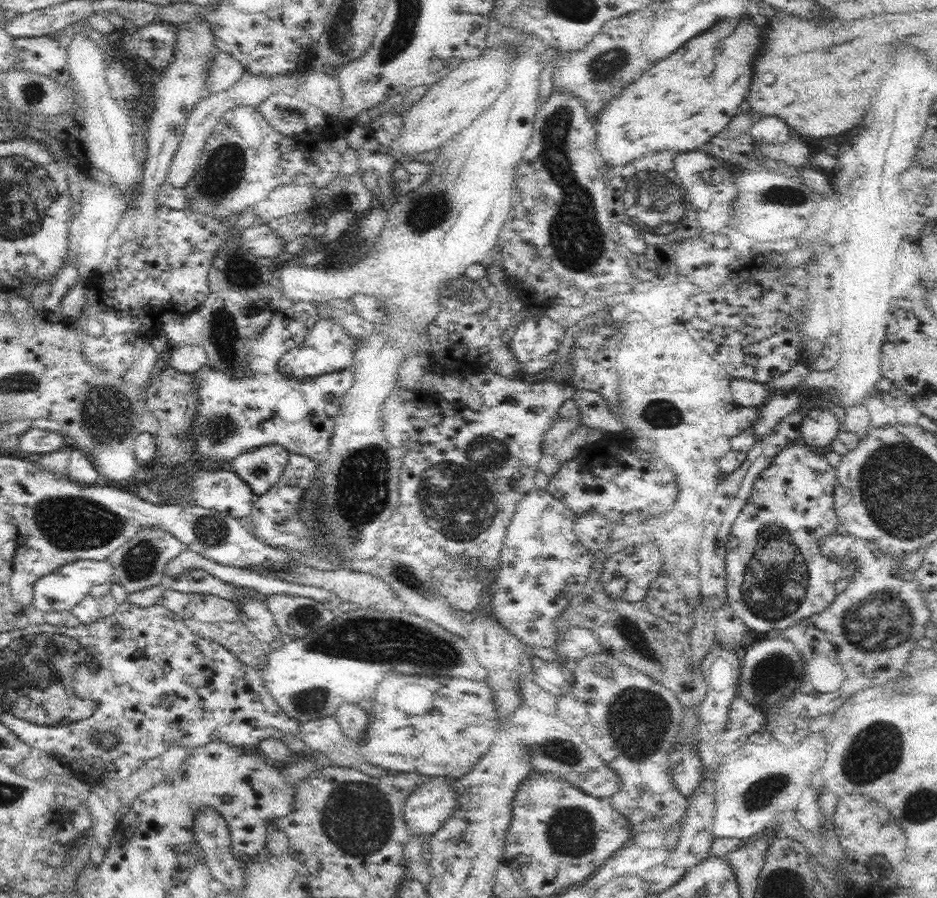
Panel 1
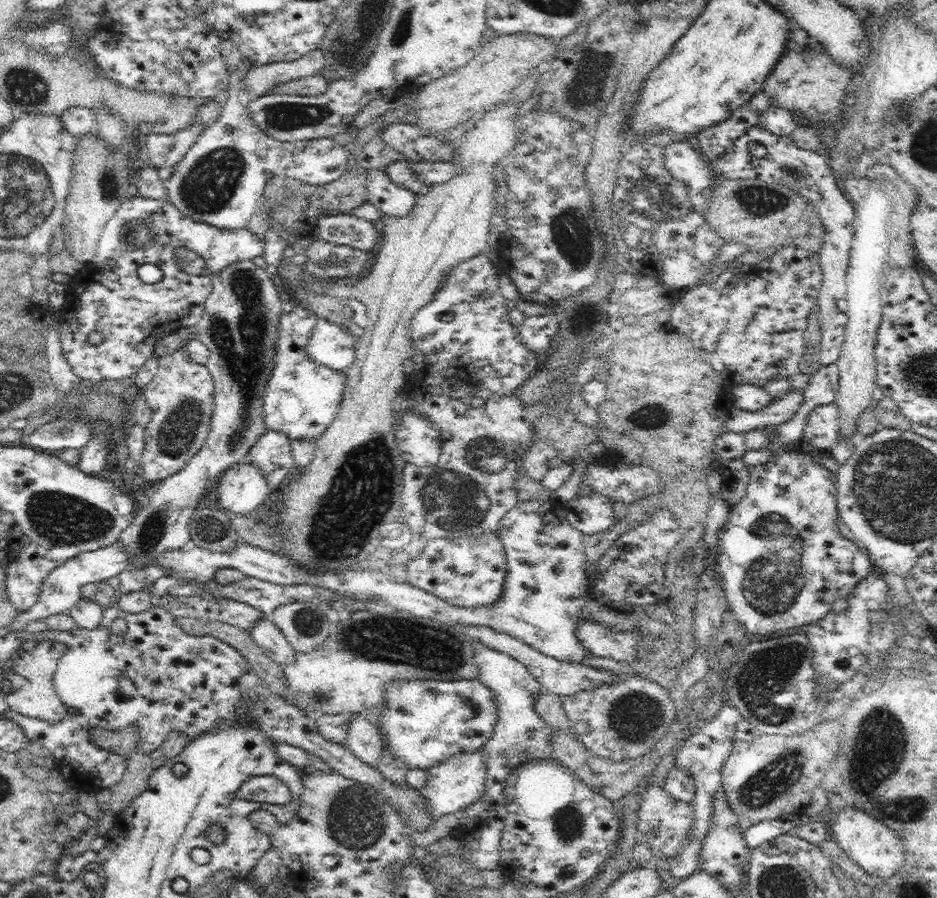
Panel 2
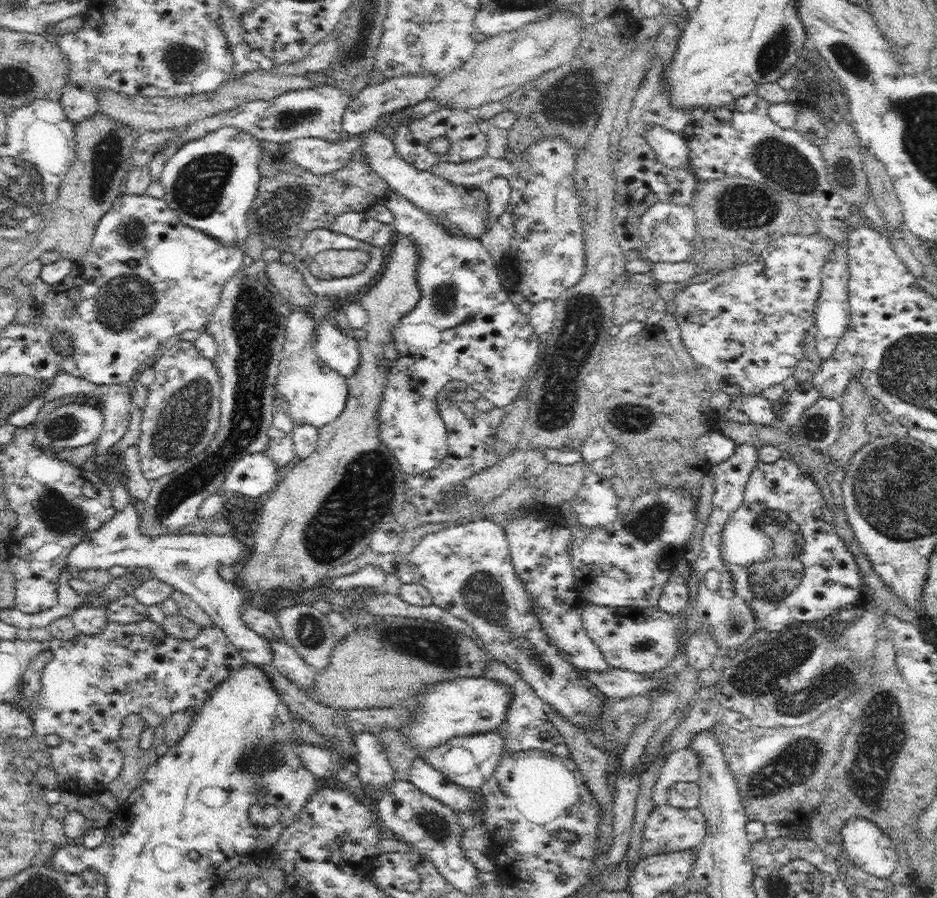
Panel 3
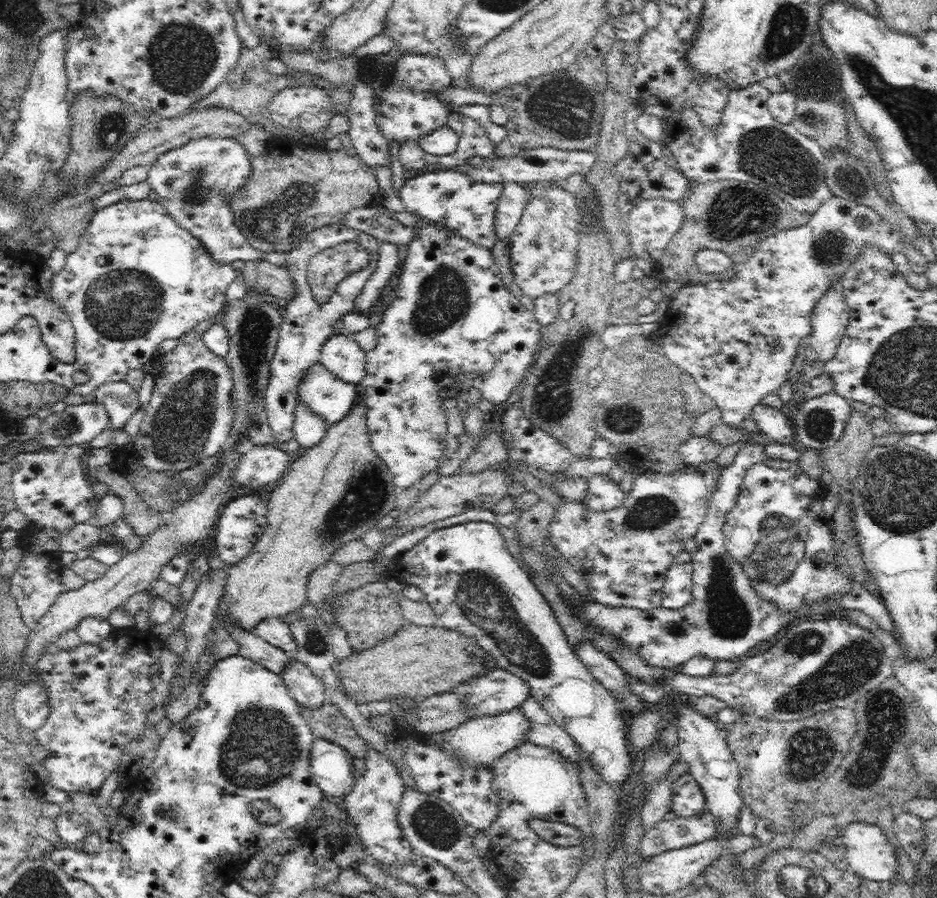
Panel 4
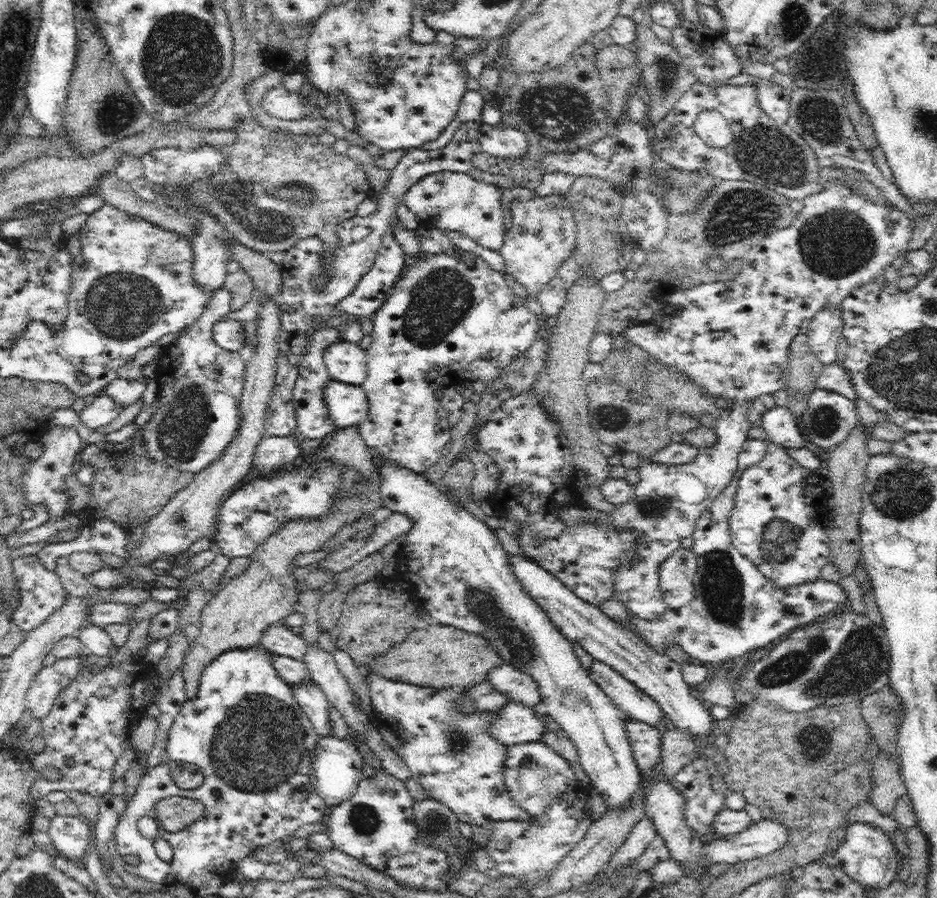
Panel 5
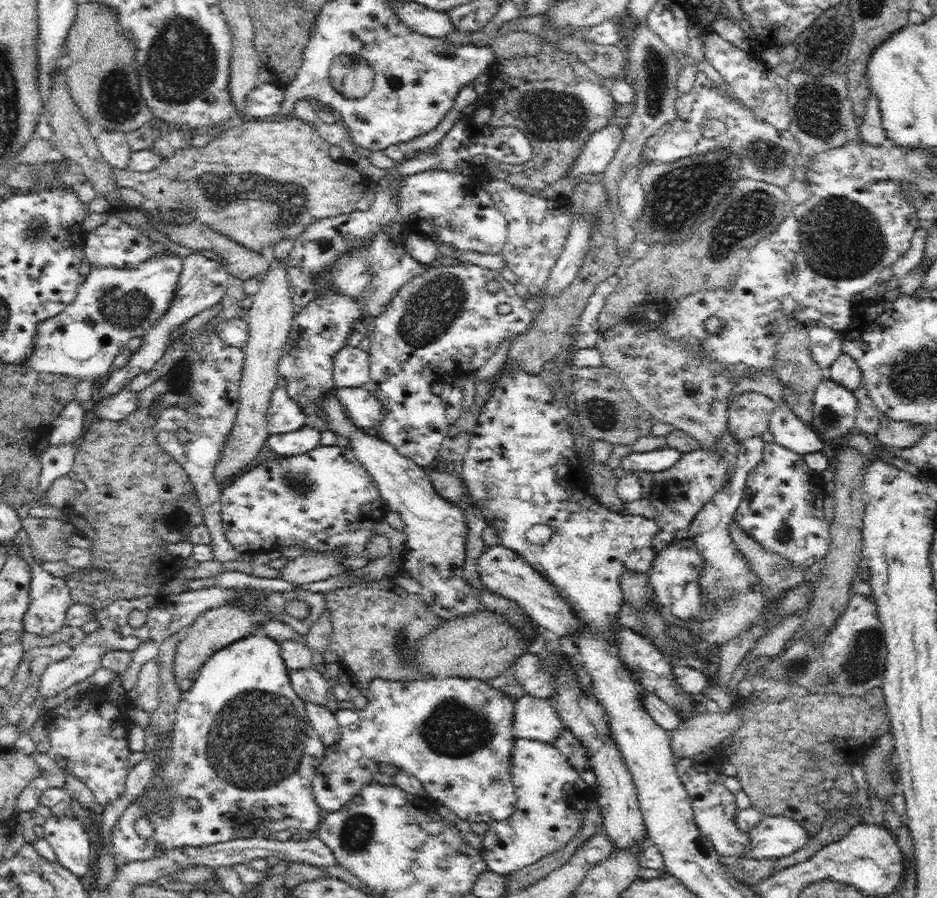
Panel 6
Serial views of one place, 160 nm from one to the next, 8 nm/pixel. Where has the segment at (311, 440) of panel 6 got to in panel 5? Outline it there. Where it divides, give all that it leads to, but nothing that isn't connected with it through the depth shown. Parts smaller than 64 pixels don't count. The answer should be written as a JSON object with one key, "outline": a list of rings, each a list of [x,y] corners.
{"outline":[[[265,436],[260,440],[258,446],[255,450],[253,466],[261,471],[262,475],[270,475],[280,468],[287,468],[293,464],[300,462],[301,454],[303,452],[300,445],[298,445],[299,440],[291,438],[291,436]]]}

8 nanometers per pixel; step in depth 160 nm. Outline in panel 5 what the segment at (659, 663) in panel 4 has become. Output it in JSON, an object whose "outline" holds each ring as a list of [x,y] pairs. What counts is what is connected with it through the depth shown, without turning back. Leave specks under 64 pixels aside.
{"outline":[[[748,439],[743,444],[738,457],[738,466],[732,480],[712,502],[709,510],[702,512],[700,518],[698,518],[694,532],[692,532],[693,551],[697,556],[698,563],[693,580],[694,598],[680,608],[671,609],[668,607],[664,614],[654,620],[648,621],[633,615],[627,622],[626,627],[656,652],[665,654],[666,649],[674,644],[680,646],[693,662],[702,662],[703,664],[727,662],[729,659],[738,658],[738,656],[742,656],[745,652],[751,650],[766,650],[771,647],[774,640],[779,639],[782,634],[794,630],[797,626],[811,624],[831,613],[849,608],[848,596],[838,583],[820,578],[814,580],[814,582],[804,582],[800,586],[778,588],[775,586],[774,581],[766,578],[761,573],[758,566],[748,560],[737,548],[734,548],[728,519],[734,509],[739,478],[746,468],[758,464],[764,458],[766,448],[766,442],[762,440]]]}

